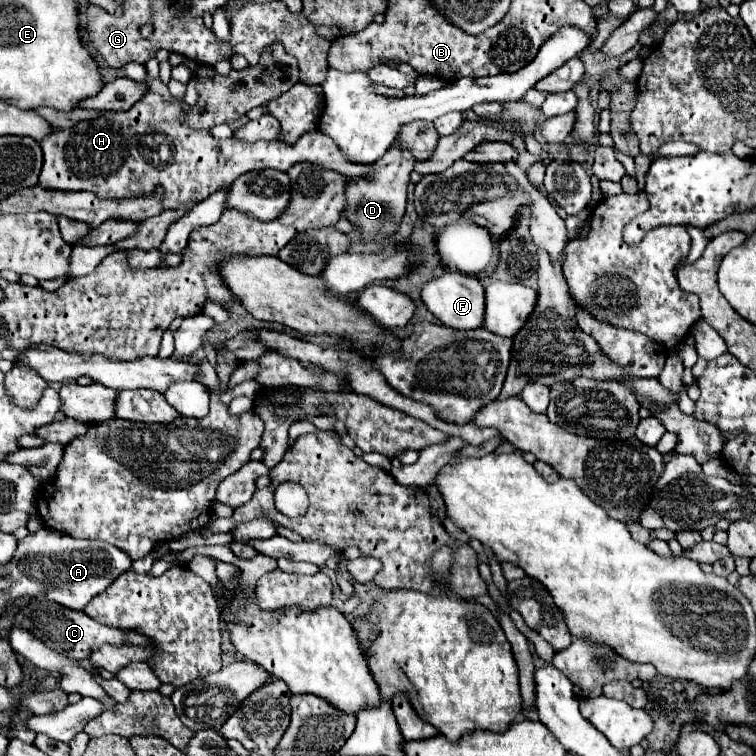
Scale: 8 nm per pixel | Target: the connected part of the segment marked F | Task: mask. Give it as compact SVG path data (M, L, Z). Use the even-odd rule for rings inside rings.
M445 270L441 276L435 276L423 284L421 300L427 306L427 310L443 326L457 328L457 330L473 330L473 328L479 328L483 324L485 296L483 296L483 286L479 282L479 278L475 278L475 276Z

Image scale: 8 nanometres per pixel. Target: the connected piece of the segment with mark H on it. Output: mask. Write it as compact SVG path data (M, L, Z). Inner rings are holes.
M147 92L139 102L135 102L133 108L125 112L103 112L103 116L79 122L71 128L57 128L49 136L41 140L41 148L45 154L43 170L39 174L39 186L51 188L51 190L89 190L95 192L99 198L105 200L119 200L119 198L139 198L139 196L157 196L163 204L163 208L179 208L183 202L195 198L205 200L223 186L229 186L237 176L251 172L251 170L279 170L287 172L293 164L299 162L311 162L315 166L337 170L343 176L365 176L371 166L357 168L357 164L349 164L339 152L337 146L329 140L329 136L321 132L307 132L303 134L295 144L285 142L245 142L239 138L225 138L217 140L211 130L195 130L183 122L183 116L187 110L175 102L165 100L163 96L155 92ZM157 188L163 188L163 194L157 194Z

